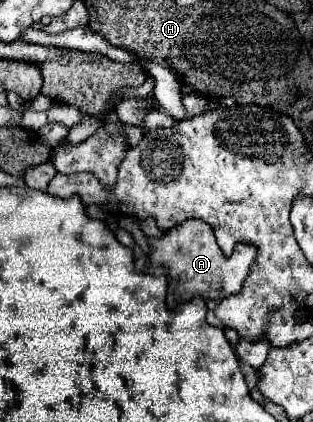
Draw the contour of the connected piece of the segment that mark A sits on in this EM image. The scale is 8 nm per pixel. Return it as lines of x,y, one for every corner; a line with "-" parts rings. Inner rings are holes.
188,219
180,227
170,229
160,239
150,239
150,265
166,265
170,269
170,287
168,287
168,307
174,309
176,305
190,301
194,295
200,295
202,299
214,299
220,301
224,297
240,293
240,287
244,285
244,279
250,275
252,263
256,263
258,249
250,243
236,243
232,255
224,255
224,251
218,247
214,231
208,223
200,219
-
174,291
174,301
172,301

